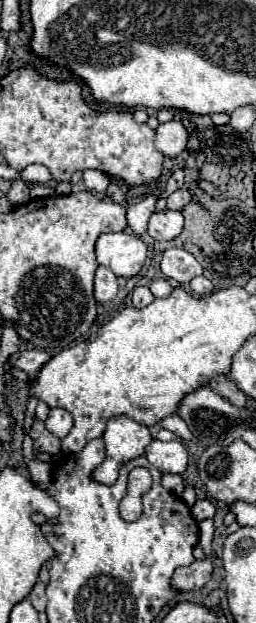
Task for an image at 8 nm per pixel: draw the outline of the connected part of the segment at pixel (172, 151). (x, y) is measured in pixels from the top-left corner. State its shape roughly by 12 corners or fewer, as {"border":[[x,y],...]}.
{"border":[[172,119],[156,129],[156,149],[176,157],[186,149],[188,131]]}

